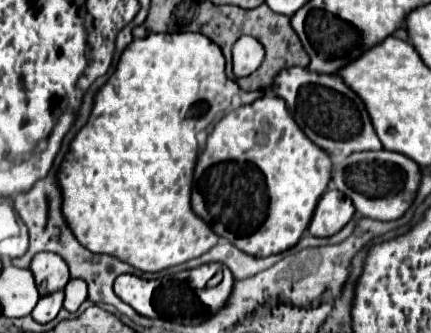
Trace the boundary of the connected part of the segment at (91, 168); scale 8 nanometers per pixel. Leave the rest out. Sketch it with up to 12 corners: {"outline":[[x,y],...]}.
{"outline":[[200,33],[132,41],[56,181],[94,253],[218,243],[196,135],[240,91]]}

